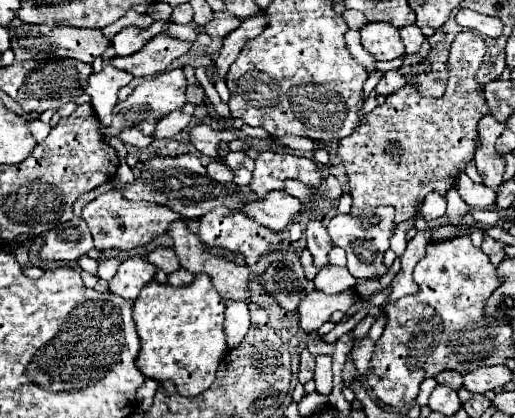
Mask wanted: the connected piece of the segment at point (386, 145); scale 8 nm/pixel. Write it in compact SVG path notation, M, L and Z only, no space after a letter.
M473 31L455 37L449 57L449 83L441 99L419 95L415 85L391 93L383 105L363 117L363 125L351 137L339 141L339 157L349 175L353 197L351 215L361 215L365 207L393 205L395 223L403 223L417 213L417 199L429 191L441 195L455 183L455 177L473 159L477 123L489 113L475 73L485 55L485 41Z

